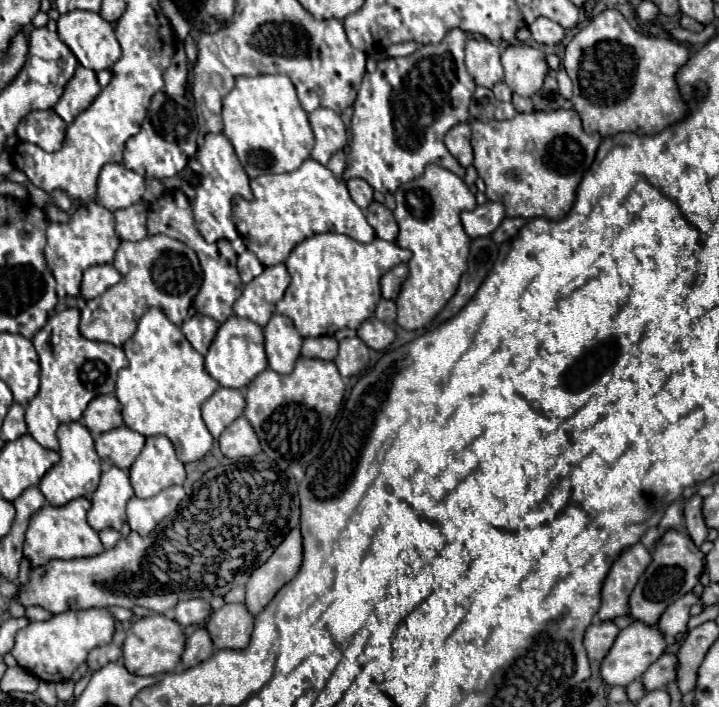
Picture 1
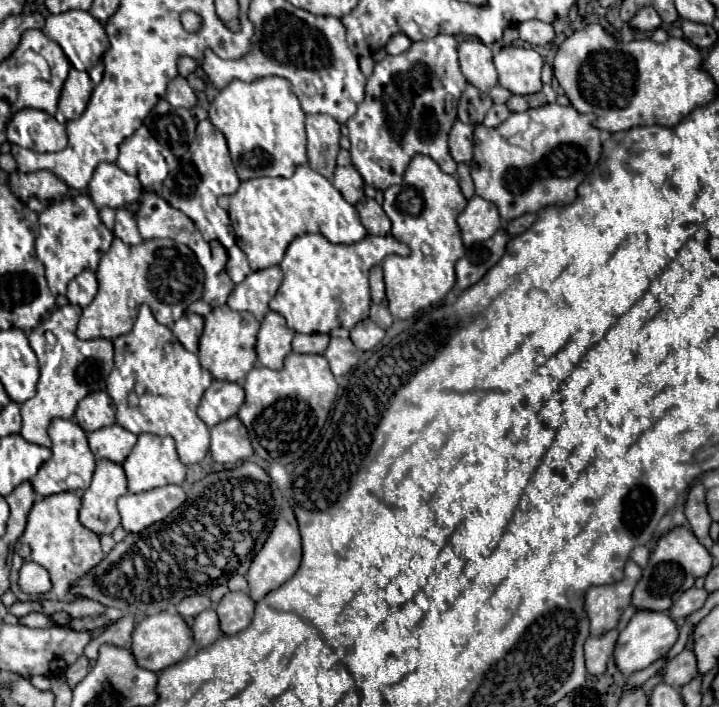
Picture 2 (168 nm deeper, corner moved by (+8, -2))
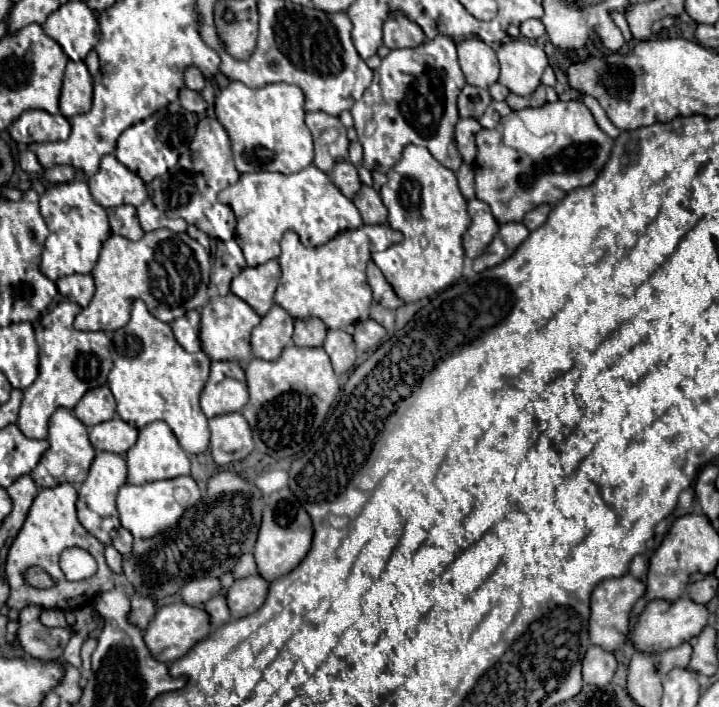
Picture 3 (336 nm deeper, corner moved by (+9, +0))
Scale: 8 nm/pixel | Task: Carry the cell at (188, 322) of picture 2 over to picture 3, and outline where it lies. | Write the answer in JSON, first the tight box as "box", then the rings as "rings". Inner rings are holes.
{"box":[171,311,201,351],"rings":[[[187,311],[183,317],[175,319],[171,323],[171,329],[175,333],[175,339],[179,341],[179,345],[189,351],[201,351],[201,343],[199,343],[199,311]]]}

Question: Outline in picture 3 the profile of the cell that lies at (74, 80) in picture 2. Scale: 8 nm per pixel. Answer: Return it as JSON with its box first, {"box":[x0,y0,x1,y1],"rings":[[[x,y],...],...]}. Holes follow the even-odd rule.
{"box":[59,61,93,119],"rings":[[[69,61],[59,99],[61,113],[67,119],[79,113],[87,113],[91,109],[91,99],[93,99],[93,81],[85,63]]]}

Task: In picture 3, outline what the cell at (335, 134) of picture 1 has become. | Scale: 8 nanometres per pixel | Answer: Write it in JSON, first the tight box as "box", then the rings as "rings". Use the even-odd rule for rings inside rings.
{"box":[305,111,349,173],"rings":[[[323,111],[307,113],[305,123],[307,123],[307,127],[313,135],[313,143],[315,143],[313,163],[321,171],[329,173],[337,161],[347,159],[347,147],[349,147],[347,131],[341,125],[339,117],[327,115]]]}

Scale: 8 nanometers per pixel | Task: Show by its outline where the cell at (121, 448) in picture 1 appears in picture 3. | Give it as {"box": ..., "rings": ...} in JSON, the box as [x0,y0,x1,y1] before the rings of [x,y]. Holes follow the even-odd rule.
{"box":[89,417,137,455],"rings":[[[113,417],[111,421],[105,421],[105,423],[91,427],[89,441],[95,449],[123,455],[129,451],[129,447],[135,445],[137,429],[131,427],[129,423],[121,421],[119,417]]]}

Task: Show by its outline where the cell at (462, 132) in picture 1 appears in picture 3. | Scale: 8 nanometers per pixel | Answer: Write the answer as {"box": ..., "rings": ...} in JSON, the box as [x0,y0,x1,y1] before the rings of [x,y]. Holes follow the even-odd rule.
{"box":[455,119,481,165],"rings":[[[459,119],[457,125],[455,125],[457,149],[463,157],[463,161],[469,163],[469,165],[475,161],[475,153],[477,153],[475,135],[477,135],[479,129],[481,129],[481,125],[477,123],[477,119]]]}

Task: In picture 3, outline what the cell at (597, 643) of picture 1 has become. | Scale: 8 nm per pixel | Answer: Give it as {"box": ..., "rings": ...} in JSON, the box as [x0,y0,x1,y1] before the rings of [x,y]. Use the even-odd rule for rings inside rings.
{"box":[583,645,617,685],"rings":[[[591,645],[583,657],[583,681],[591,685],[607,685],[613,679],[617,661],[613,653]]]}

